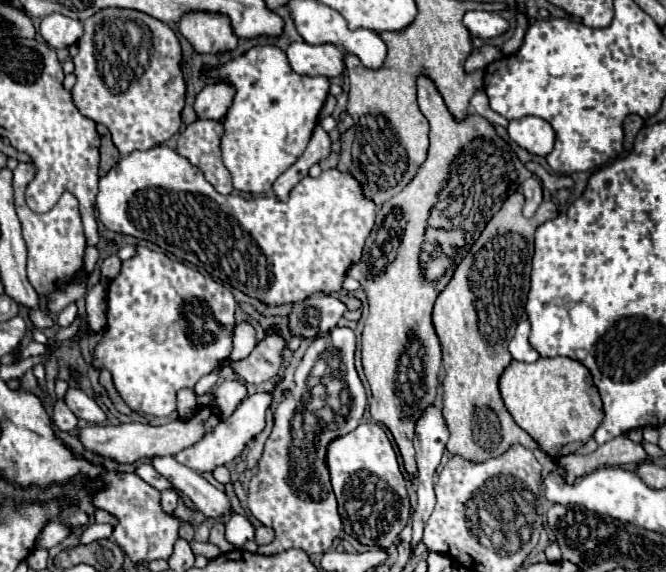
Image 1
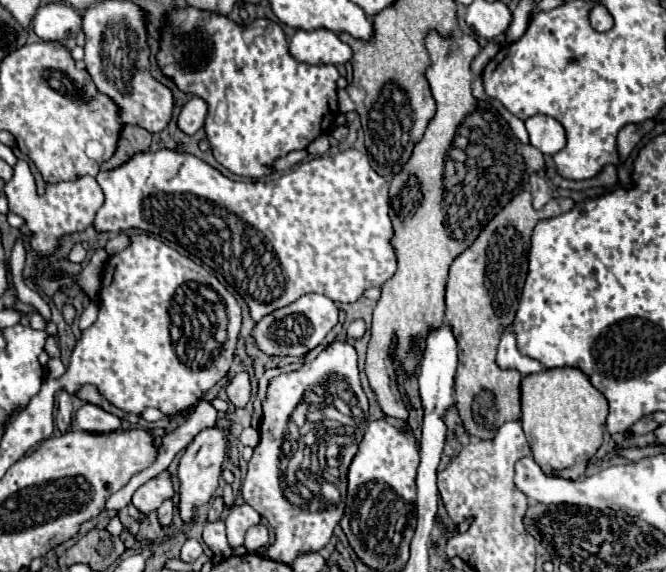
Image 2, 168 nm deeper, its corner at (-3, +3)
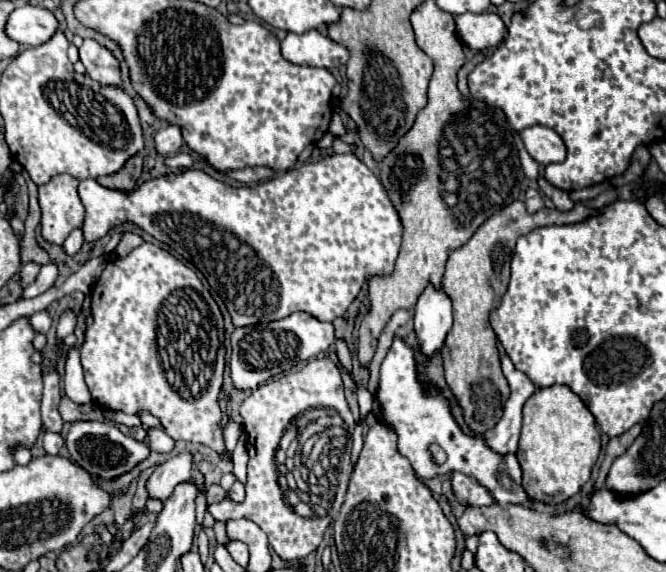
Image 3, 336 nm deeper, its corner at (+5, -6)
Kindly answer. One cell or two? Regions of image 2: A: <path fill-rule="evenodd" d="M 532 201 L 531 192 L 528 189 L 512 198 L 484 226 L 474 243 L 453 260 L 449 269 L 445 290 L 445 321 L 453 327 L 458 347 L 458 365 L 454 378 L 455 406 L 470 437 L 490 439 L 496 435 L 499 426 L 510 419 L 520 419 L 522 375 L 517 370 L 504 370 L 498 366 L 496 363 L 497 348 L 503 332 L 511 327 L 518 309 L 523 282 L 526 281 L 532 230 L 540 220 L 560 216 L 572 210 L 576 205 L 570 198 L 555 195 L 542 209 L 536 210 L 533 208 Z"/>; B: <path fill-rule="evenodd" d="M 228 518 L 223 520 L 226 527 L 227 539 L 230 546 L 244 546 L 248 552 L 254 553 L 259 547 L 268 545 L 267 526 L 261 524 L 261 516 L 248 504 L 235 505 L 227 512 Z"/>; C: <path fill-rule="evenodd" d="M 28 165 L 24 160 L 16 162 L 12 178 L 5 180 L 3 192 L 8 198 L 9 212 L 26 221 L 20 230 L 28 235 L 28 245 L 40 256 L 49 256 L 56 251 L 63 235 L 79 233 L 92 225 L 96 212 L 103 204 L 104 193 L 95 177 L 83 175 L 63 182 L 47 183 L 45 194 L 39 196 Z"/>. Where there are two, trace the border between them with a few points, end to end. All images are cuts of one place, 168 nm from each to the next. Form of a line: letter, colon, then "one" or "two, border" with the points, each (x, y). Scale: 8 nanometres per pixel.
A: one
B: two, border (260, 523), (252, 525), (244, 533), (243, 544)
C: one

